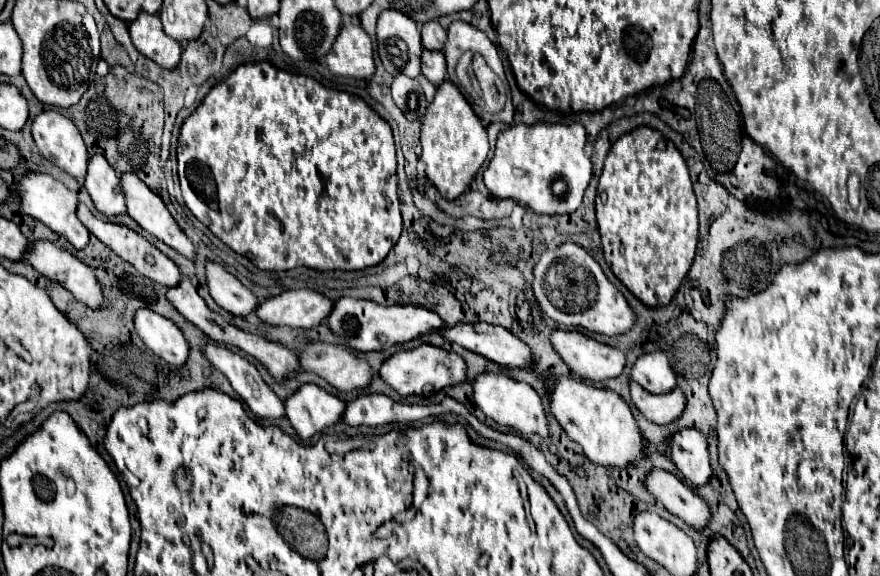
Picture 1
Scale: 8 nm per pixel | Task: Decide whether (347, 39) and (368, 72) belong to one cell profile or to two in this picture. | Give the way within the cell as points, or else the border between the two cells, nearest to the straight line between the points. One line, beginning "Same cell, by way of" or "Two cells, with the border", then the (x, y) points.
Same cell, by way of (347, 41)

